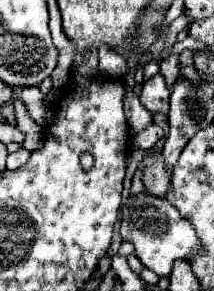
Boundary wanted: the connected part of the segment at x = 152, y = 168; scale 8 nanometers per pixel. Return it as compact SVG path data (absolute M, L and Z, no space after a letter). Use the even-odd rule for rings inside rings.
M156 155L154 159L144 157L144 163L146 163L146 169L144 169L144 177L142 179L144 179L146 191L150 195L164 197L166 195L166 189L170 185L170 169L166 169L162 165L160 155Z

